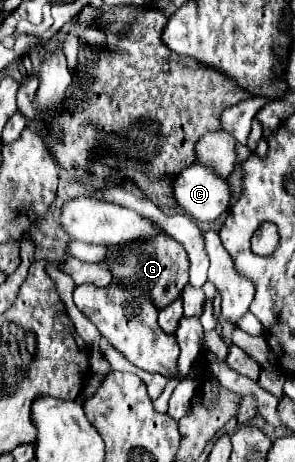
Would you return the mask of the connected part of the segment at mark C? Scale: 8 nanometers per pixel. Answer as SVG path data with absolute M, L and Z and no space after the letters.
M193 164L175 176L171 192L177 206L197 222L211 222L219 218L229 206L229 184L215 176L207 166Z

